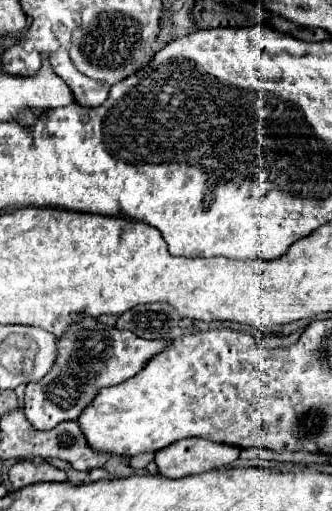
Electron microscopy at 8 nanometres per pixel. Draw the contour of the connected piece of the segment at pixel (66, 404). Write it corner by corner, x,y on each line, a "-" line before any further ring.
91,318
81,320
81,324
73,324
71,330
67,330
59,340
59,356
53,370
39,382
31,382
25,388
27,420
39,430
51,430
59,422
77,420
81,410
85,410
99,388
115,386
135,376
145,362
167,344
169,340
143,340
129,330
109,330

